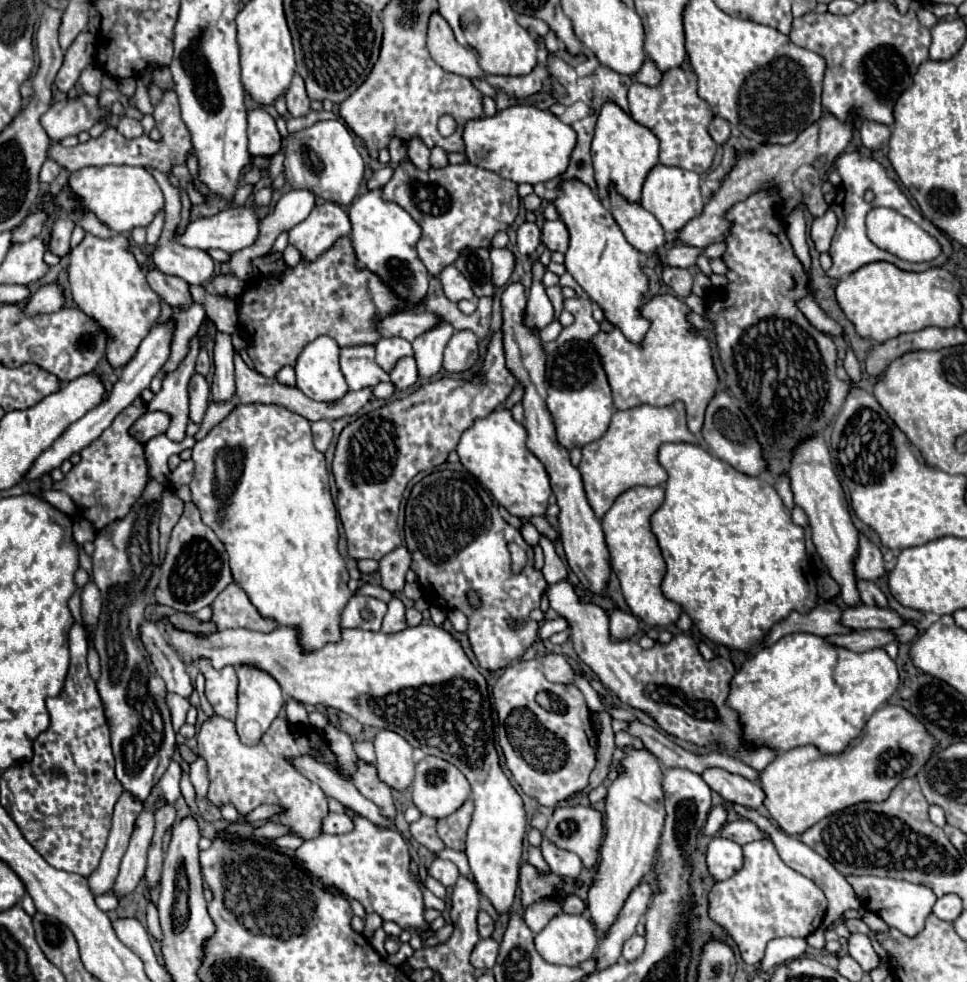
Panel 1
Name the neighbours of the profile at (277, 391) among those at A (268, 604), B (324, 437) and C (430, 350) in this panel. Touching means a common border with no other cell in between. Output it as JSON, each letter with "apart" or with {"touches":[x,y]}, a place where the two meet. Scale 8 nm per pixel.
{"A":{"touches":[276,404]},"B":{"touches":[321,419]},"C":"apart"}

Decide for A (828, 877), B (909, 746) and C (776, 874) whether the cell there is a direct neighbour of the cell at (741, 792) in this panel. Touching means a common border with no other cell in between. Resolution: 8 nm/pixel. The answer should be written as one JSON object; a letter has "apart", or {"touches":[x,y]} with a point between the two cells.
{"A":{"touches":[743,806]},"B":{"touches":[764,793]},"C":"apart"}

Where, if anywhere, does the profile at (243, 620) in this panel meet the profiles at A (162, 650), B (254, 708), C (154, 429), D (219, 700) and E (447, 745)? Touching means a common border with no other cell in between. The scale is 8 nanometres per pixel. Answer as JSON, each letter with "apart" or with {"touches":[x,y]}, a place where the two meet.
{"A":"apart","B":"apart","C":"apart","D":"apart","E":{"touches":[247,628]}}

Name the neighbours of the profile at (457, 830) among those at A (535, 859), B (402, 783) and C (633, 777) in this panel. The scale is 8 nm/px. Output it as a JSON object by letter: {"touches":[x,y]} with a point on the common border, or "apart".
{"A":"apart","B":"apart","C":"apart"}

